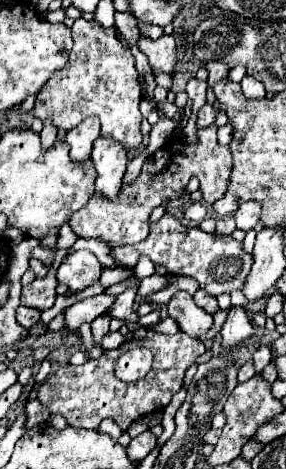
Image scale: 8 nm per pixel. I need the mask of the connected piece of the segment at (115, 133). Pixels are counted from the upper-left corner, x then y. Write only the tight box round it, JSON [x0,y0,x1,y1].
[32,17,142,151]

